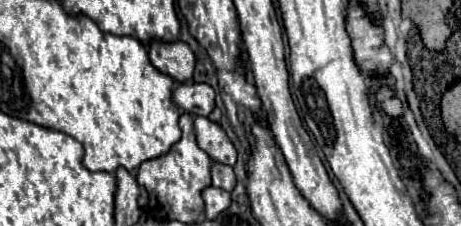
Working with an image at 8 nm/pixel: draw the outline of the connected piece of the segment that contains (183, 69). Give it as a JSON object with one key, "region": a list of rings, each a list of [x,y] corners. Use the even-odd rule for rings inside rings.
{"region":[[[151,40],[149,42],[149,58],[151,64],[161,70],[163,74],[169,74],[177,82],[189,82],[195,68],[195,56],[189,44],[177,40],[177,42],[161,42]]]}

